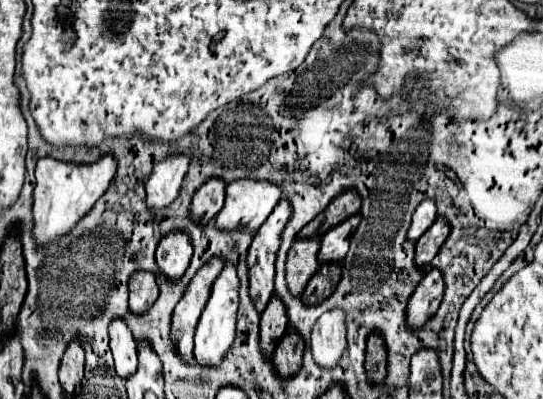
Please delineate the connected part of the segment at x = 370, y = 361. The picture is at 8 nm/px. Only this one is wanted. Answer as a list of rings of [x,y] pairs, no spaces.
[[[370,333],[366,341],[366,373],[374,383],[386,377],[386,345],[378,333]]]

